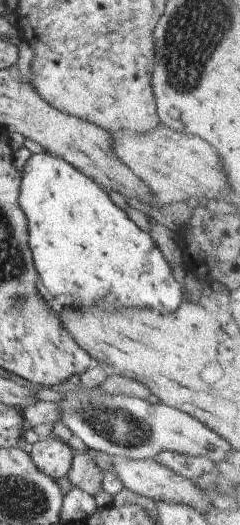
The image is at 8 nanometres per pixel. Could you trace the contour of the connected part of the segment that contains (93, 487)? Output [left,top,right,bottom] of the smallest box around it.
[67,451,102,497]

